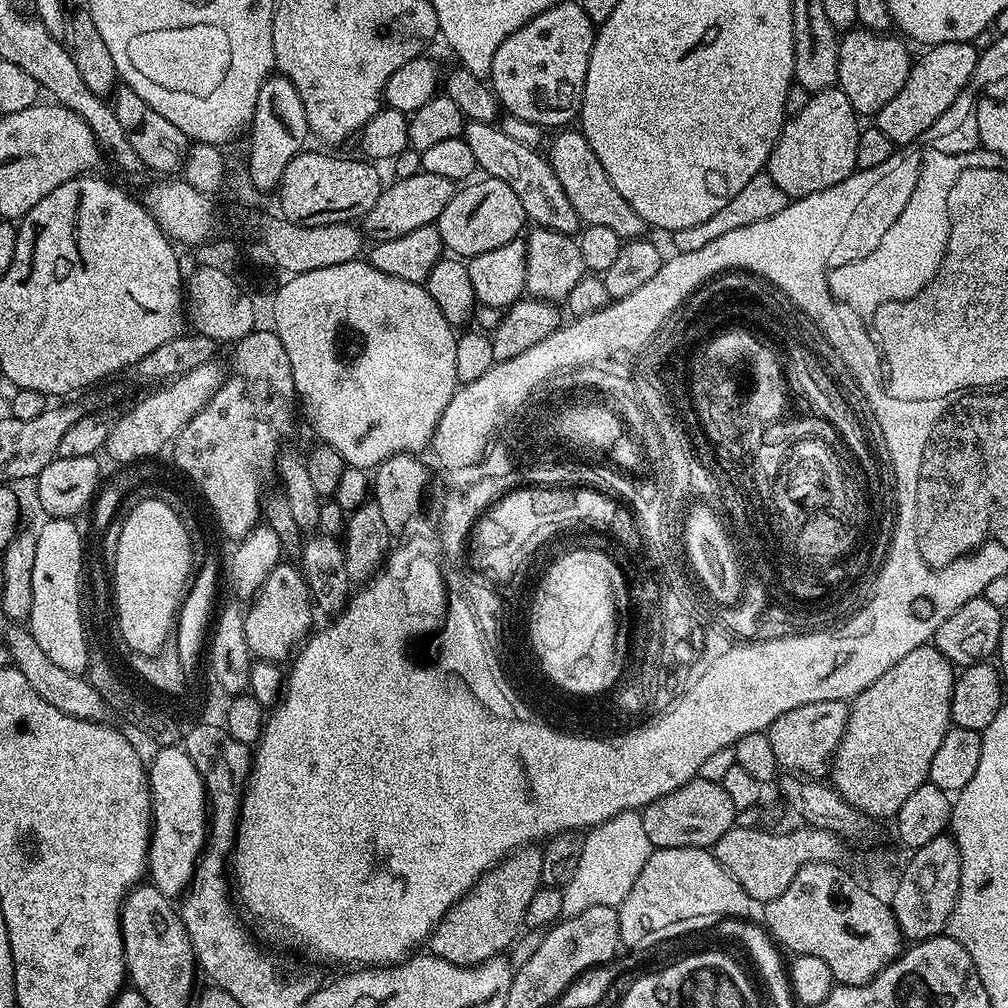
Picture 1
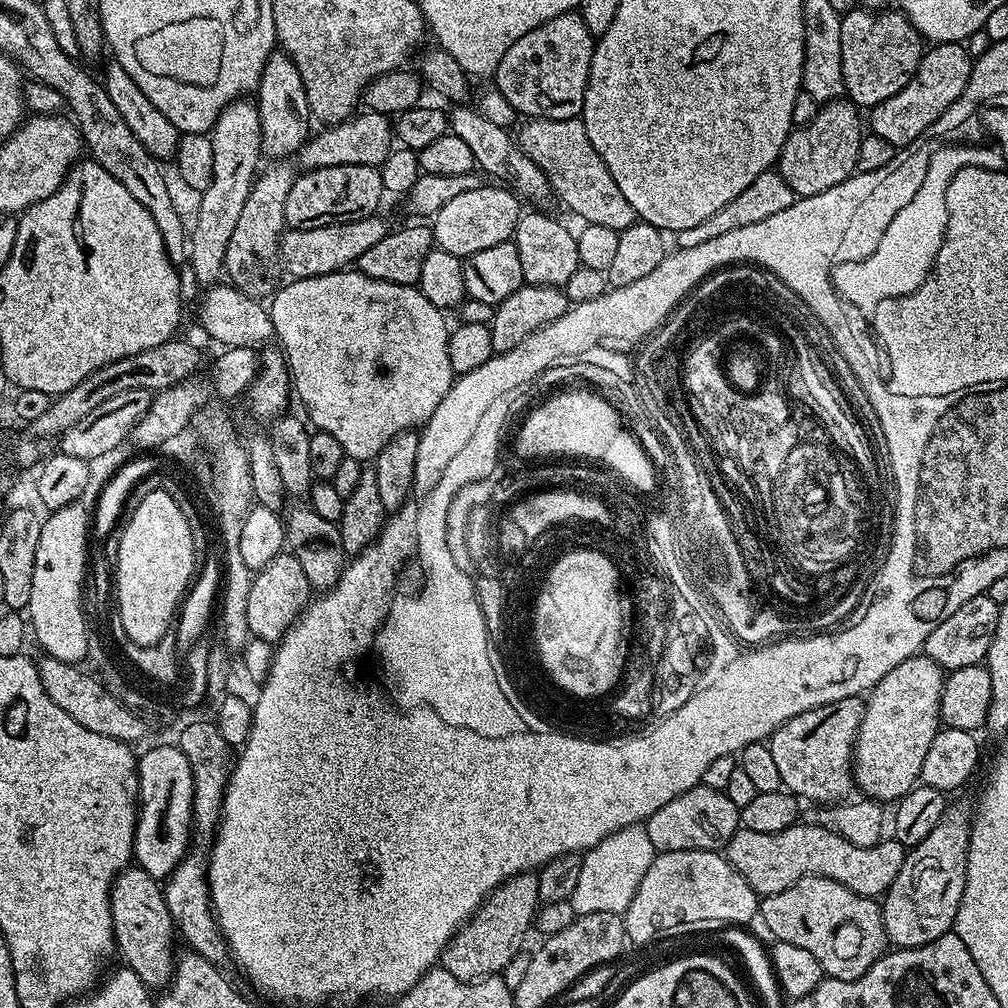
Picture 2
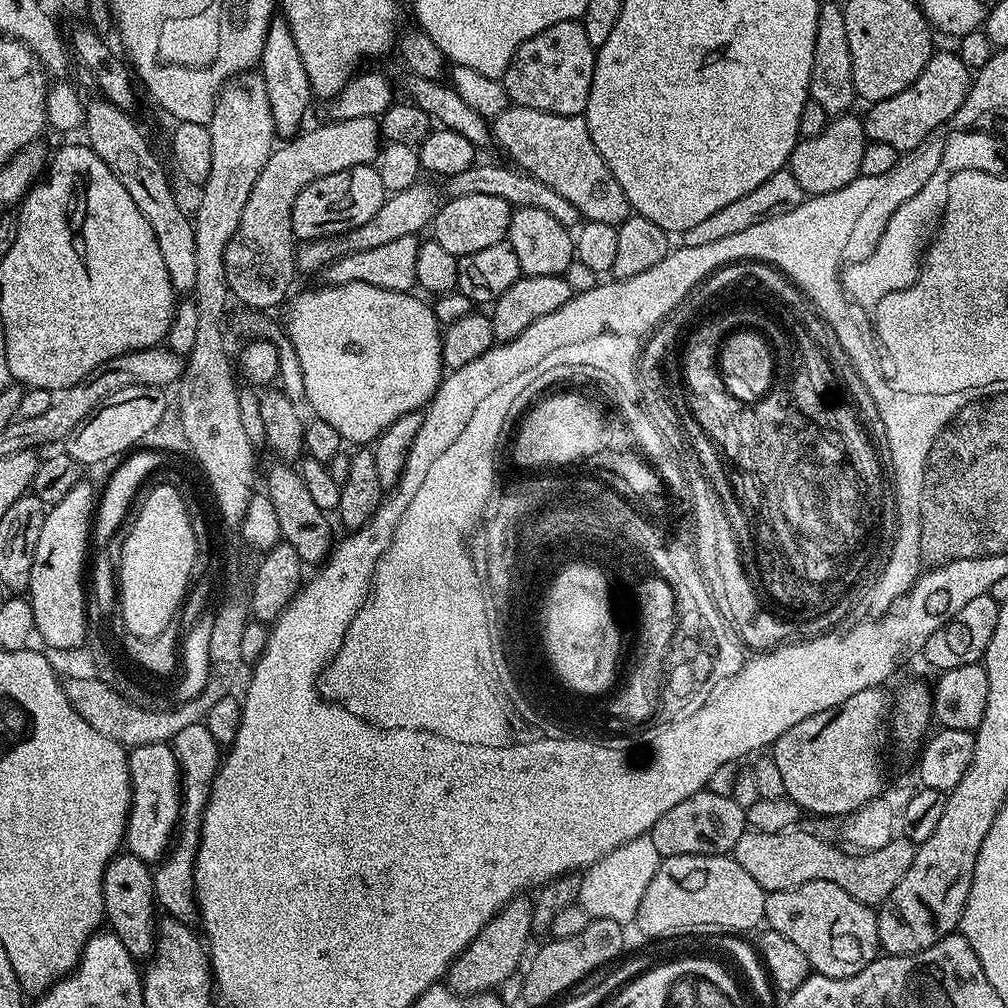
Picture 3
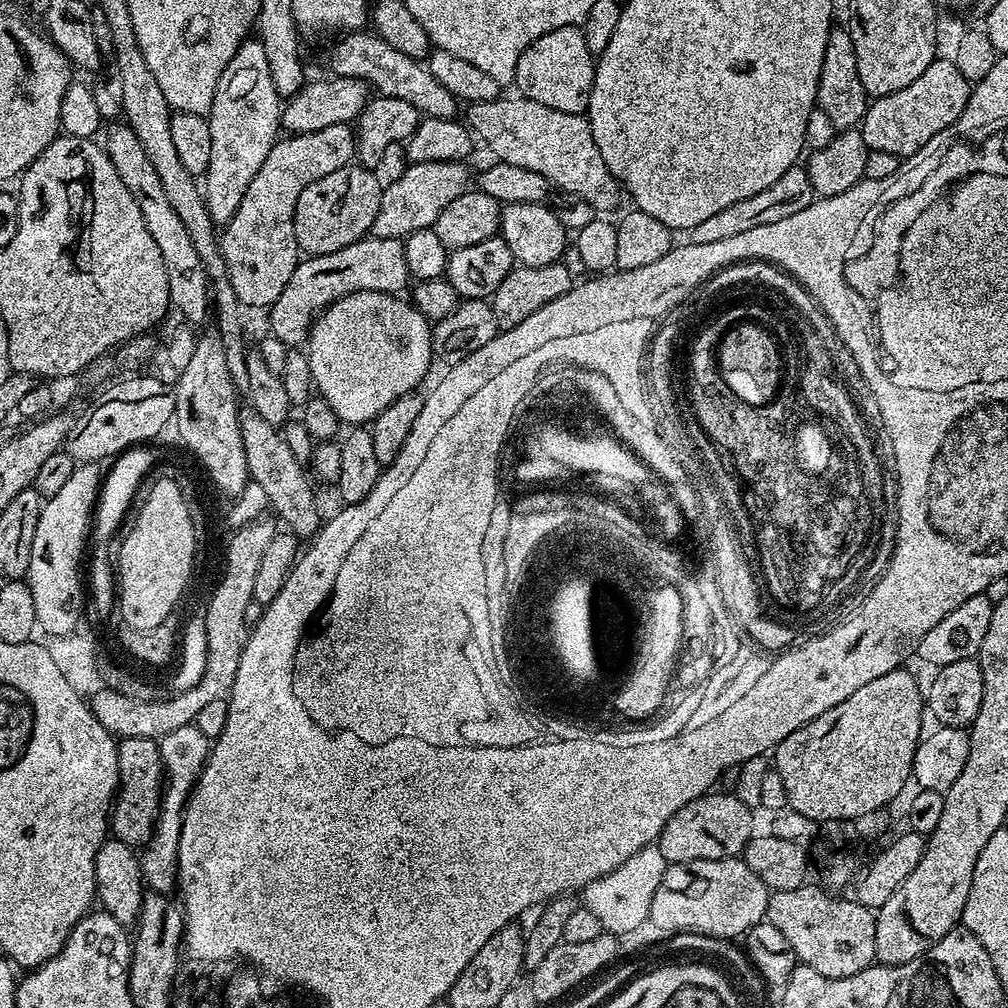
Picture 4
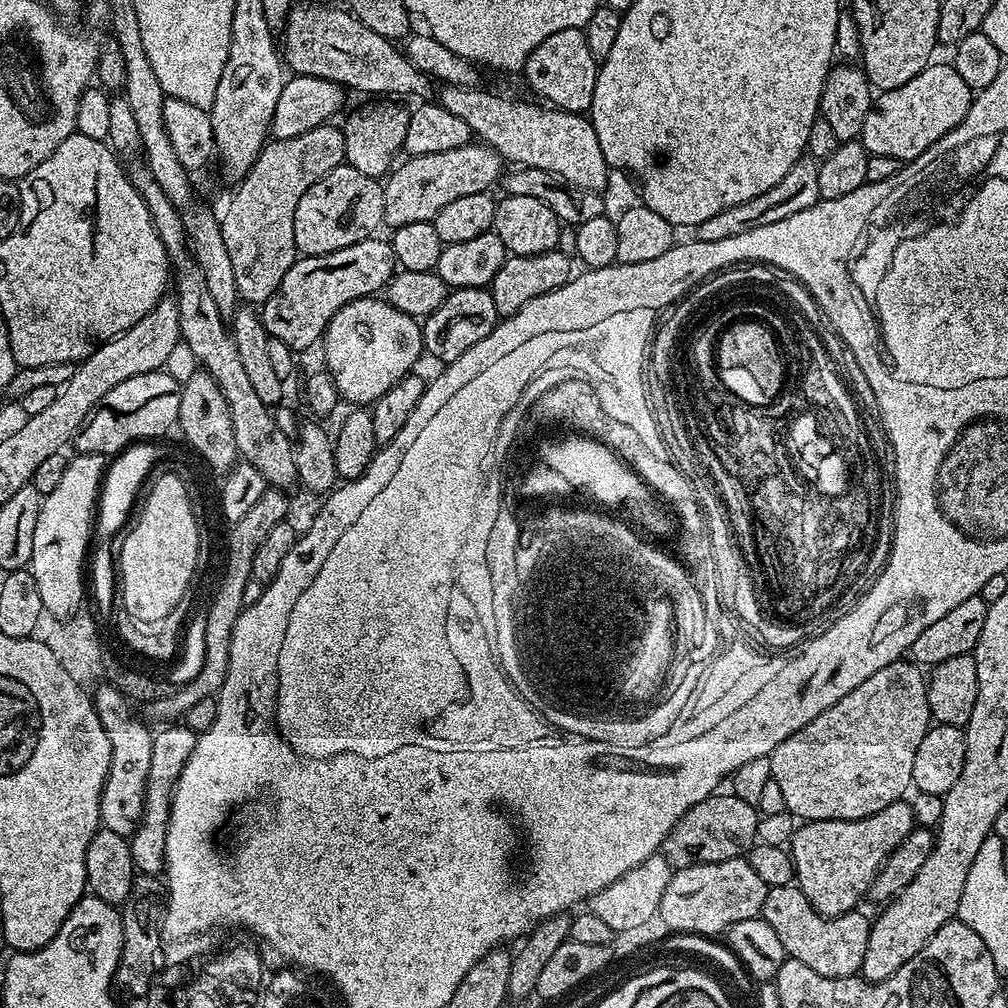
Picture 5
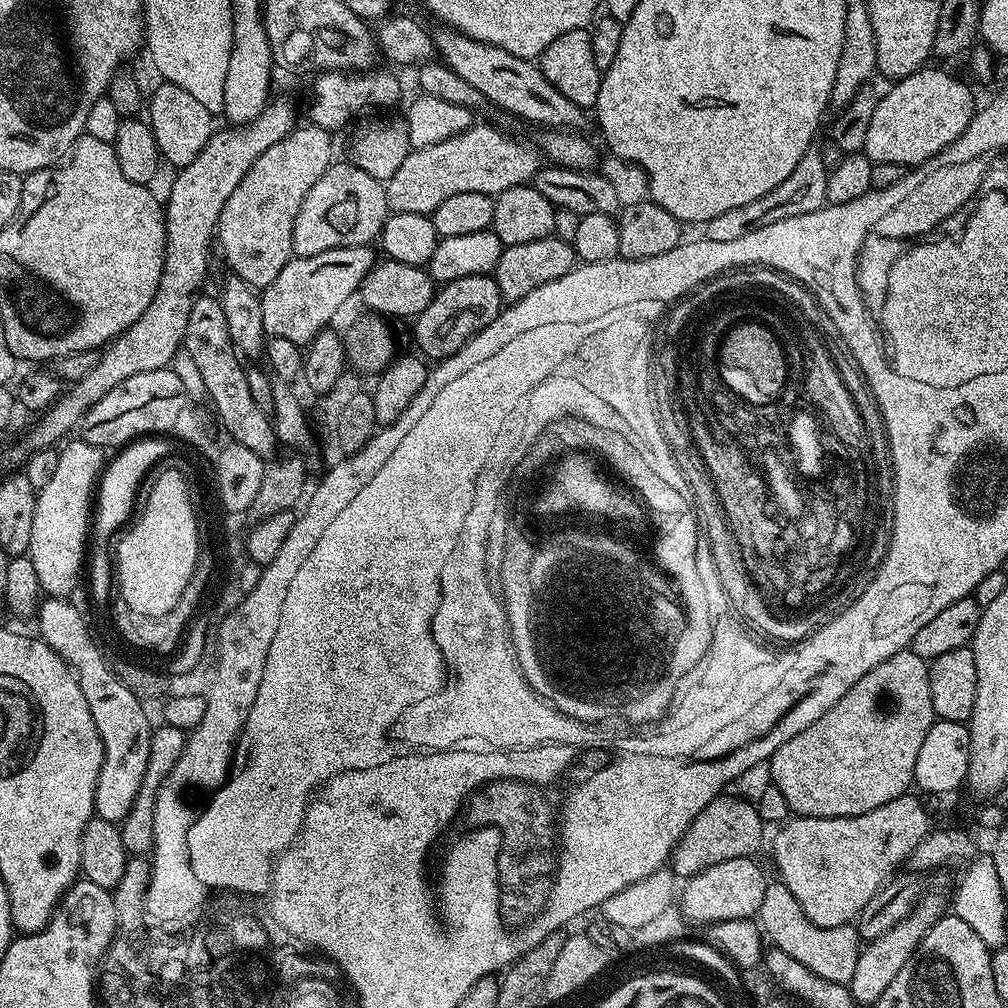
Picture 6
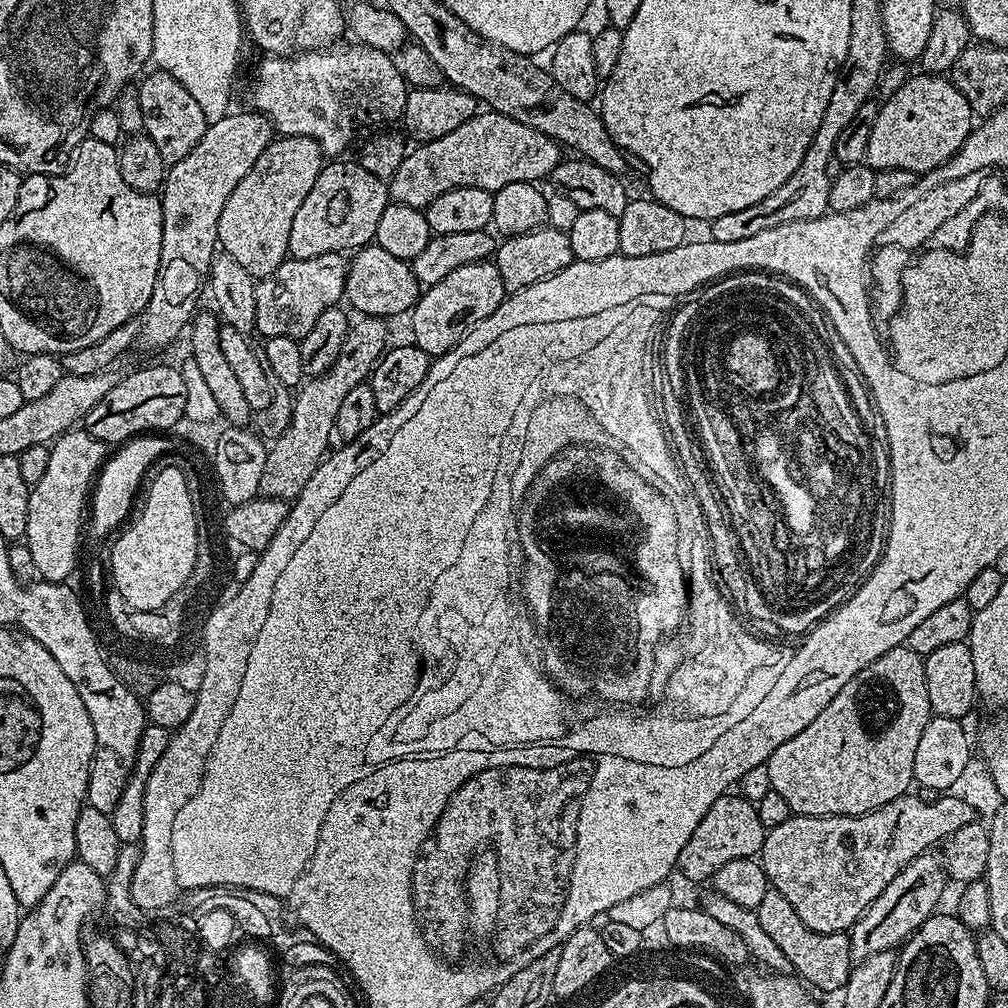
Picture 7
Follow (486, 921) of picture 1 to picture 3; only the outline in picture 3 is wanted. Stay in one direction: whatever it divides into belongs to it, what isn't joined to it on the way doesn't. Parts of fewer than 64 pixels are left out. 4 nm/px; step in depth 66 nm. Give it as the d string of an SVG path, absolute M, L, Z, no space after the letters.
M517 898L489 922L487 926L466 946L466 950L448 967L447 983L452 991L460 996L479 996L481 992L492 992L506 982L506 978L517 975L521 971L520 959L528 948L528 939L534 936L532 927L531 899Z

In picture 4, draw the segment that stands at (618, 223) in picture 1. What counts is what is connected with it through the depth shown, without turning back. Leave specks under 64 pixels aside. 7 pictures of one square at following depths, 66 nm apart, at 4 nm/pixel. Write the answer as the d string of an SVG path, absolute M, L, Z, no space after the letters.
M501 98L490 102L467 105L466 124L480 140L493 152L495 159L510 166L526 166L526 170L538 170L556 187L570 194L578 194L598 214L608 211L622 197L620 181L610 174L610 166L602 159L594 134L584 114L566 114L562 110L550 110L542 102L515 98Z

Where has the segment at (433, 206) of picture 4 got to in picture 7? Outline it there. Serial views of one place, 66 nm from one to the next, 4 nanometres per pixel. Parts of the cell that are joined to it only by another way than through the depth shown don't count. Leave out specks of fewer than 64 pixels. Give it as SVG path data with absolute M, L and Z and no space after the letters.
M491 110L481 111L442 138L426 140L415 147L398 165L387 185L388 195L395 203L421 210L428 208L438 194L446 194L446 190L481 188L495 194L502 186L510 186L510 182L540 182L543 176L551 177L554 166L562 159L561 145L555 140Z

